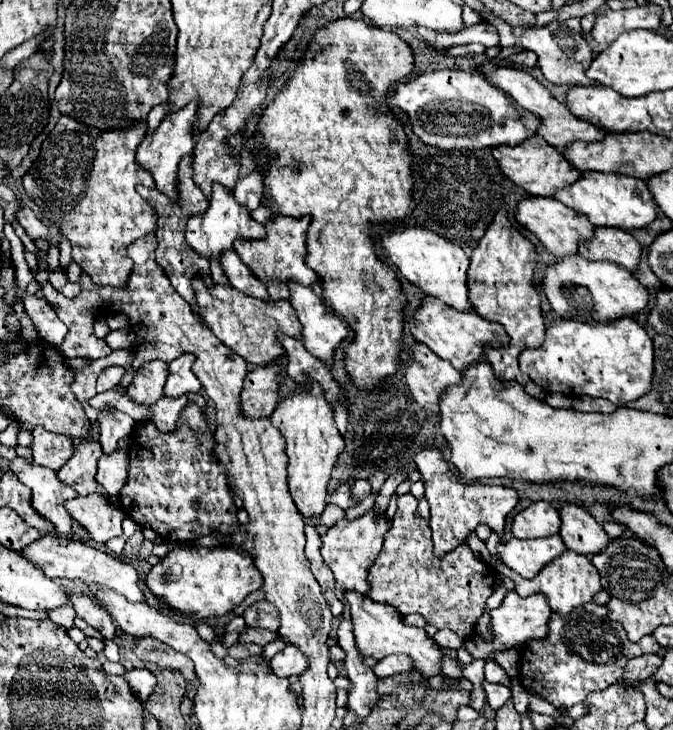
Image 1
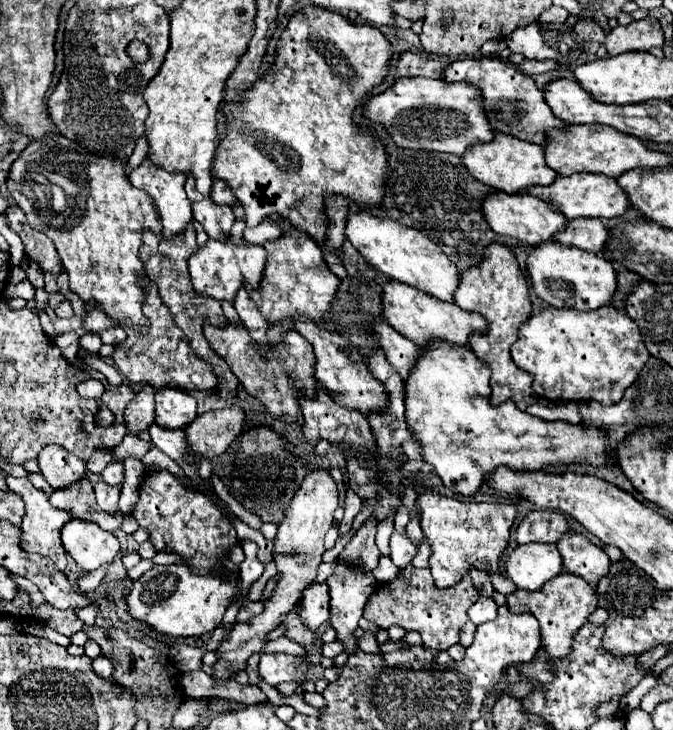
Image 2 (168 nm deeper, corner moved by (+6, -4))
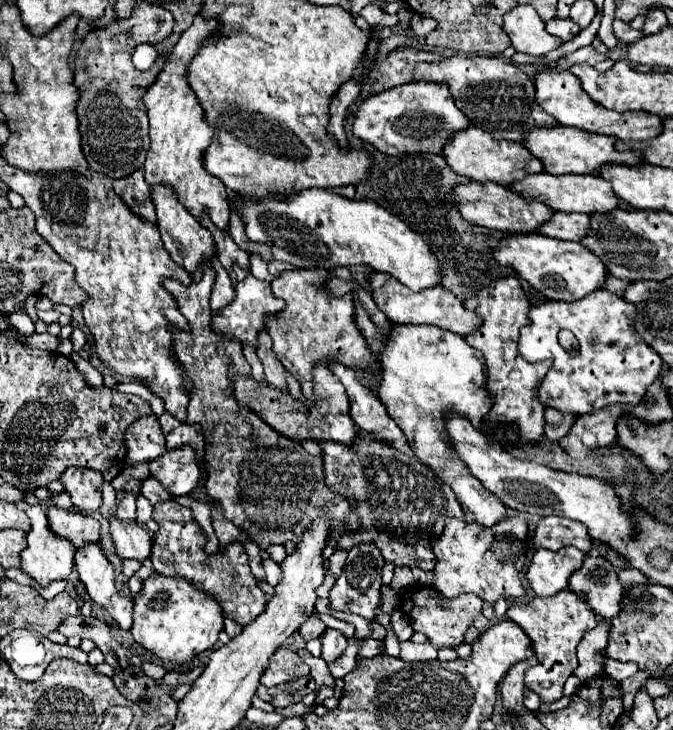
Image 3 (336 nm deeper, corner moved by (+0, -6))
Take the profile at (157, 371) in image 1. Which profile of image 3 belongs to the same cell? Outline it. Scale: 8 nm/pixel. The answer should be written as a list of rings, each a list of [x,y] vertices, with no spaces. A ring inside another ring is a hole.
[[[156,415],[136,419],[136,423],[132,423],[124,435],[124,445],[130,467],[136,467],[144,461],[152,461],[164,455],[166,443]]]

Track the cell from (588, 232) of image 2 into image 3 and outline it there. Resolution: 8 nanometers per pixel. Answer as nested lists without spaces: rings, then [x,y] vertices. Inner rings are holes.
[[[556,211],[552,219],[544,223],[544,227],[540,227],[540,233],[554,239],[580,243],[580,239],[588,233],[588,225],[590,225],[590,215],[584,215],[584,213],[564,215],[562,211]]]

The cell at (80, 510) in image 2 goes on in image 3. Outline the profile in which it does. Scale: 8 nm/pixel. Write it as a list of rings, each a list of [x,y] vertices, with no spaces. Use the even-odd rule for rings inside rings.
[[[50,507],[46,509],[48,515],[48,527],[52,527],[52,531],[56,531],[56,535],[64,535],[64,539],[72,541],[72,545],[76,549],[88,545],[88,543],[96,543],[98,535],[100,535],[100,523],[88,517],[80,517],[72,511],[66,509],[56,509]]]

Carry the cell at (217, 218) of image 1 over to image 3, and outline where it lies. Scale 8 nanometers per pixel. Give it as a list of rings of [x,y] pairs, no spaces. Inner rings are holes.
[[[234,267],[234,273],[238,277],[238,285],[236,285],[236,301],[230,303],[228,307],[224,307],[218,315],[212,317],[212,331],[216,331],[216,335],[224,335],[224,337],[234,337],[240,343],[248,343],[252,347],[258,345],[258,335],[262,331],[266,331],[266,323],[268,323],[268,315],[276,315],[280,311],[284,311],[284,301],[274,299],[272,291],[270,291],[270,283],[264,283],[260,279],[256,279],[250,271],[242,271],[240,267]]]

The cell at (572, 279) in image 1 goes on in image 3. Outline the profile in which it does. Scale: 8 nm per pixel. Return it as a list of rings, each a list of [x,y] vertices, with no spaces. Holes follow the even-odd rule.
[[[510,235],[500,241],[492,241],[492,255],[498,265],[512,267],[520,279],[528,281],[536,291],[554,301],[574,301],[582,299],[588,293],[600,289],[608,271],[604,263],[592,255],[592,251],[584,249],[580,243],[560,241],[546,235]]]

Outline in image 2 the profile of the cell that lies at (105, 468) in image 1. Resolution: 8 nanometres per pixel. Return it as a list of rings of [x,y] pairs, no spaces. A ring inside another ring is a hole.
[[[100,481],[94,485],[96,491],[96,501],[102,509],[106,511],[118,511],[118,499],[120,499],[120,487],[118,485],[108,485],[106,481]]]

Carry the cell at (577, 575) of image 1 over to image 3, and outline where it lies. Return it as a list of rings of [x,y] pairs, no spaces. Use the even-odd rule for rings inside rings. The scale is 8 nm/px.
[[[564,589],[558,595],[548,597],[548,599],[536,597],[528,605],[512,605],[506,615],[514,623],[518,623],[524,629],[524,633],[528,633],[528,637],[532,641],[532,649],[538,657],[536,667],[526,671],[526,687],[530,691],[534,691],[542,699],[542,703],[558,701],[562,697],[566,679],[578,667],[576,647],[578,647],[580,639],[590,629],[596,627],[596,615],[592,613],[592,609],[588,609],[586,601],[578,595],[574,595],[570,589]]]

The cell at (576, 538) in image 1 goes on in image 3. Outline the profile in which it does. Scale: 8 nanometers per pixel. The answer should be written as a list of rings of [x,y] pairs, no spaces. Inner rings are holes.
[[[588,555],[582,567],[570,577],[570,591],[584,597],[588,607],[606,621],[620,613],[620,599],[624,587],[614,573],[614,567],[604,557]]]

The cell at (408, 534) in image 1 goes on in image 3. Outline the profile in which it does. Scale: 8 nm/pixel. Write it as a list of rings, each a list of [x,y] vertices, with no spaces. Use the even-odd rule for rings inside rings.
[[[430,587],[408,589],[406,593],[424,593],[426,595],[426,597],[414,597],[416,603],[412,597],[406,595],[406,603],[402,609],[410,615],[412,629],[424,633],[434,647],[456,647],[456,645],[464,643],[464,633],[466,633],[468,625],[474,623],[474,617],[478,617],[480,609],[482,609],[482,601],[476,595],[460,595],[456,599],[446,599]]]

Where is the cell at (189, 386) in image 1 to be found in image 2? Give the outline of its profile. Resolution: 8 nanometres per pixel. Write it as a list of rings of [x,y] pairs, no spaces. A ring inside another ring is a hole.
[[[158,389],[156,391],[156,421],[166,429],[182,429],[196,419],[196,399],[190,393],[182,393],[180,389]]]

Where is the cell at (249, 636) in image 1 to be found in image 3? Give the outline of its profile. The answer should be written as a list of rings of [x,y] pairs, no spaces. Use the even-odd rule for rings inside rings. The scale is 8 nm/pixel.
[[[308,657],[306,663],[308,663],[310,675],[314,677],[314,681],[316,681],[318,687],[322,687],[322,685],[334,687],[334,685],[336,685],[336,681],[334,681],[334,677],[330,675],[330,669],[328,669],[328,665],[326,665],[326,661],[324,661],[322,657]]]

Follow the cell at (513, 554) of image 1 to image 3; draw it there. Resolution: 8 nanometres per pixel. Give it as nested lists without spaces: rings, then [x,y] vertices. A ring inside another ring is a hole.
[[[576,547],[560,551],[538,549],[526,571],[526,579],[538,597],[552,597],[568,587],[570,575],[582,567],[586,553]]]

